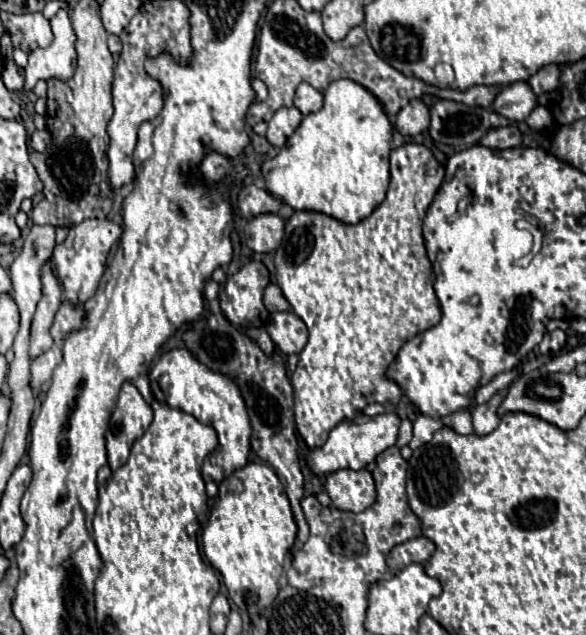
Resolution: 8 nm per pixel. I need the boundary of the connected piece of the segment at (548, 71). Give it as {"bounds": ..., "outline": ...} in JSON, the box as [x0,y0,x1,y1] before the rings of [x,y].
{"bounds":[529,65,561,95],"outline":[[[549,65],[549,67],[543,67],[541,71],[537,71],[537,75],[533,75],[529,79],[529,85],[533,87],[533,91],[537,95],[543,95],[547,91],[553,91],[559,85],[559,75],[561,75],[559,65]]]}

